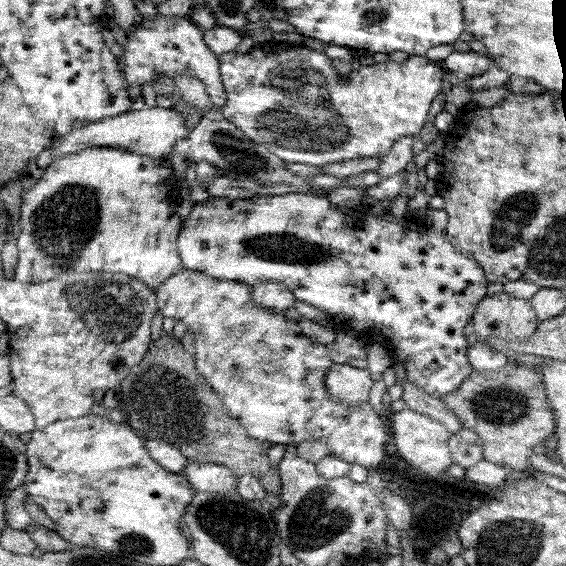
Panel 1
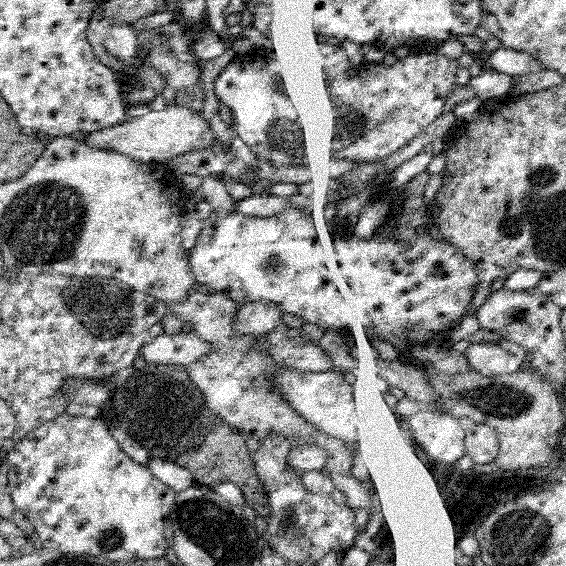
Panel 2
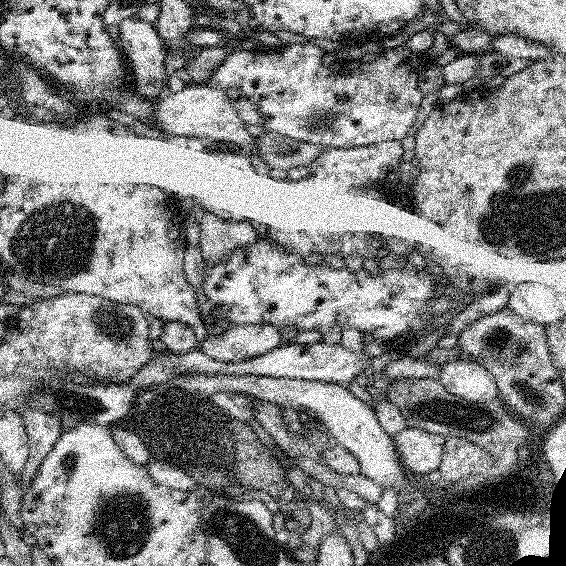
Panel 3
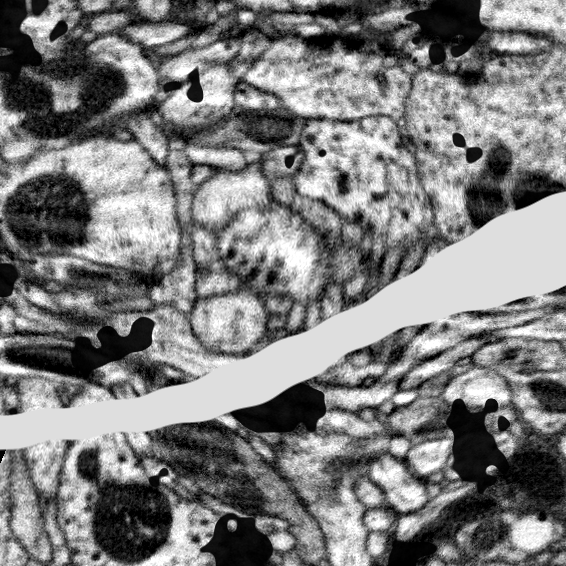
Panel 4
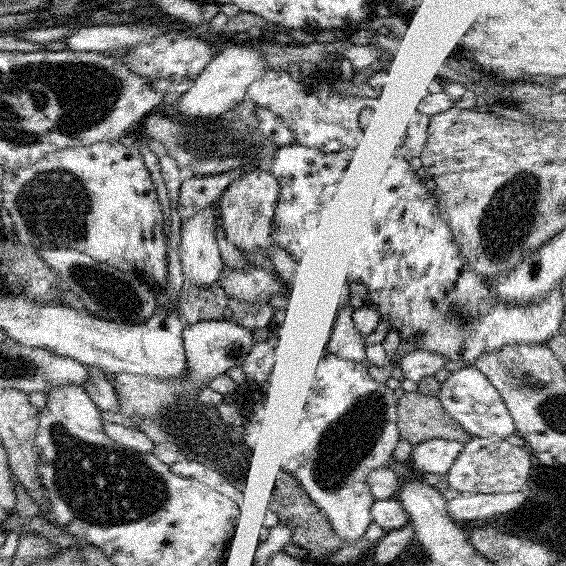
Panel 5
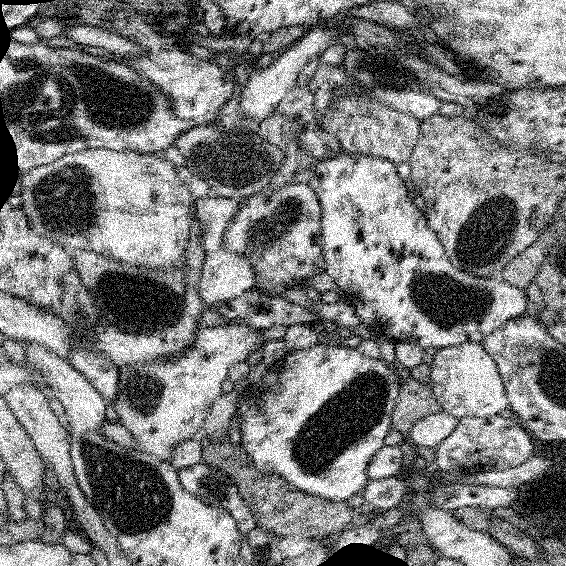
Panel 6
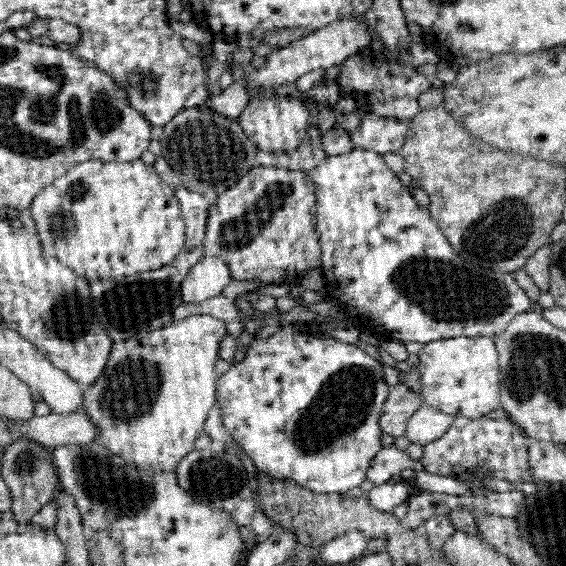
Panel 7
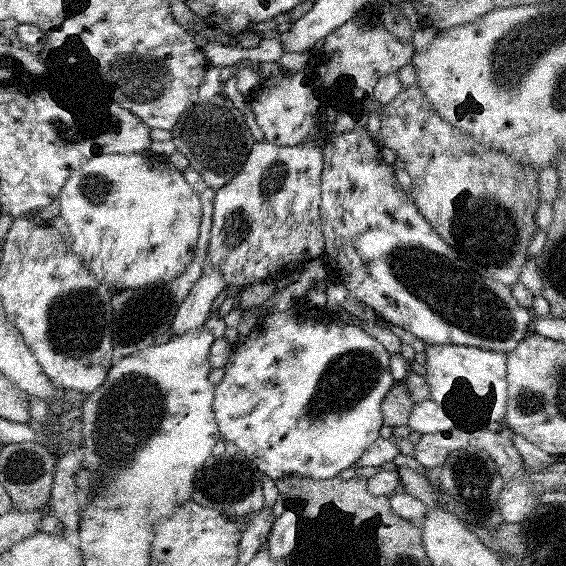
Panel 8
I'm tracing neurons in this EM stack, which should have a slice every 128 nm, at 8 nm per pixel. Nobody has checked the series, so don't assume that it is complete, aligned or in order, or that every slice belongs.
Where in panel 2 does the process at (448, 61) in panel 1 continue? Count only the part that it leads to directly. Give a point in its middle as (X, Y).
(513, 63)

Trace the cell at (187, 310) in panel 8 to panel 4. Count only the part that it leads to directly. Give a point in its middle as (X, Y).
(217, 197)

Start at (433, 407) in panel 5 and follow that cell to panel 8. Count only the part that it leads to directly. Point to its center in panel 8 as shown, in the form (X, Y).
(396, 409)

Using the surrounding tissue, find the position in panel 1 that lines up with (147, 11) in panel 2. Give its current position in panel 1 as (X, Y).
(156, 2)

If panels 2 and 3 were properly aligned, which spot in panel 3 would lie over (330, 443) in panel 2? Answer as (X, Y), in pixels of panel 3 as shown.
(347, 450)

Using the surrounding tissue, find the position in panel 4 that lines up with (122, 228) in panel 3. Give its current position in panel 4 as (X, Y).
(115, 191)

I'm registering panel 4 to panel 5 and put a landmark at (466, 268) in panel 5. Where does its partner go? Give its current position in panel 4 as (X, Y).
(454, 236)

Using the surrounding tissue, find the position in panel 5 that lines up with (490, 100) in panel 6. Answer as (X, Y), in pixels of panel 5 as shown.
(486, 90)

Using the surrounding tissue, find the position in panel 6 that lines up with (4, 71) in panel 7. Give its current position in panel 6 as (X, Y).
(1, 68)

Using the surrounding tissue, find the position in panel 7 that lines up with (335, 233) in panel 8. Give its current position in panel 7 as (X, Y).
(339, 253)

